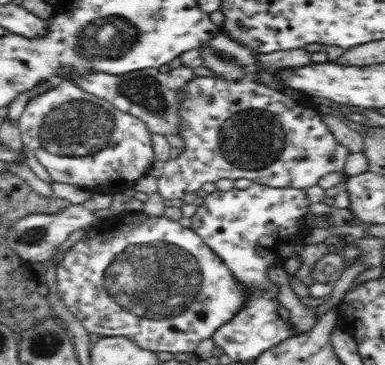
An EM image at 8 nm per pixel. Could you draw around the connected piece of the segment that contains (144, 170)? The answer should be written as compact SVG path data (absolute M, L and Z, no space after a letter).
M60 80L59 83L55 84L53 89L42 93L42 95L38 95L35 99L30 99L18 121L18 127L23 145L32 151L32 155L38 159L38 163L40 163L42 167L46 168L54 182L80 186L92 194L107 193L115 195L127 189L132 189L133 183L143 176L147 176L149 169L153 163L157 161L156 154L154 154L154 146L152 146L152 134L150 134L151 131L144 121L117 110L112 104L108 103L108 101L99 99L96 95L88 94L86 91L83 91L81 87L76 86L73 81Z

